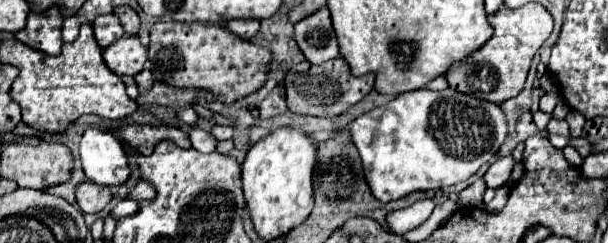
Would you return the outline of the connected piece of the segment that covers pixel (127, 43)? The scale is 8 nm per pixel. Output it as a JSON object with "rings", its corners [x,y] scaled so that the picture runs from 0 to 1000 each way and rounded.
{"rings":[[[201,148],[168,214],[174,272],[194,313],[224,313],[243,247],[240,189],[224,148]]]}

